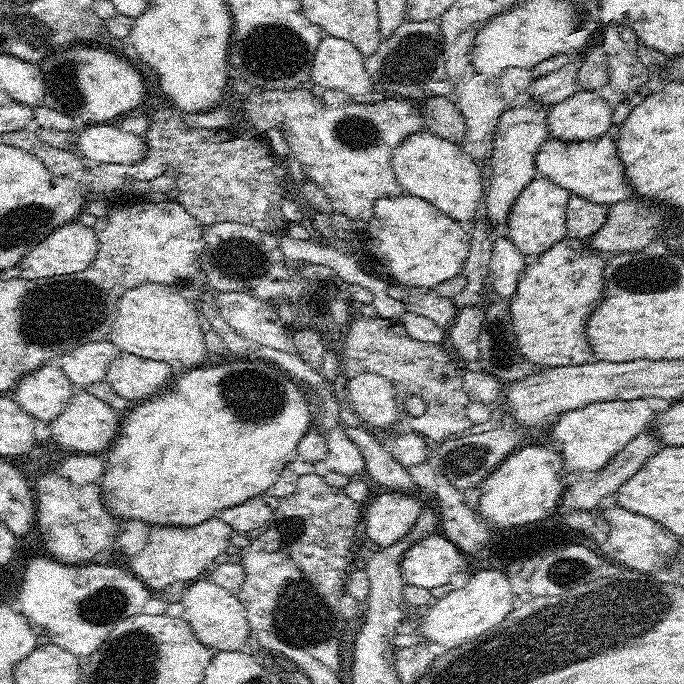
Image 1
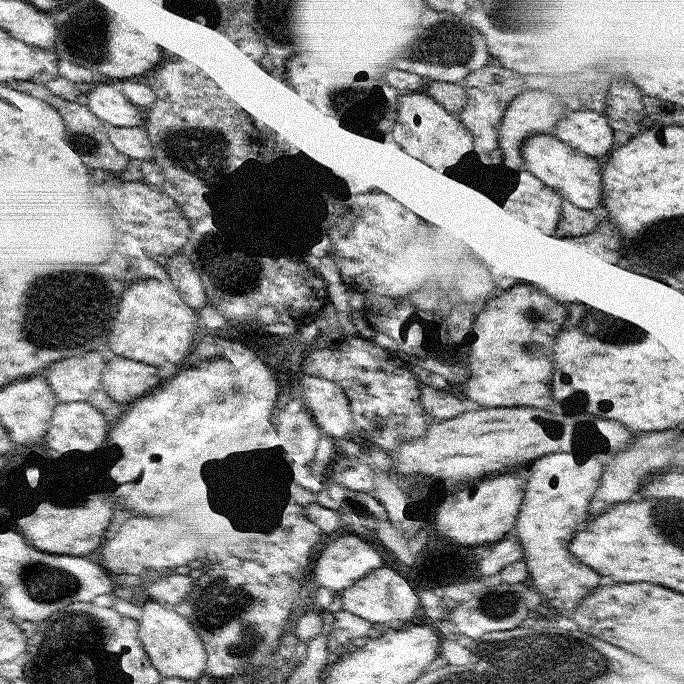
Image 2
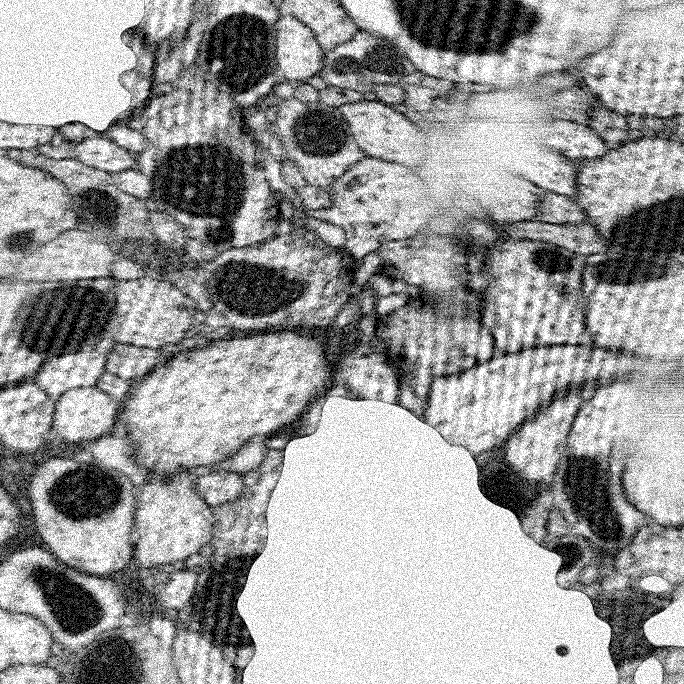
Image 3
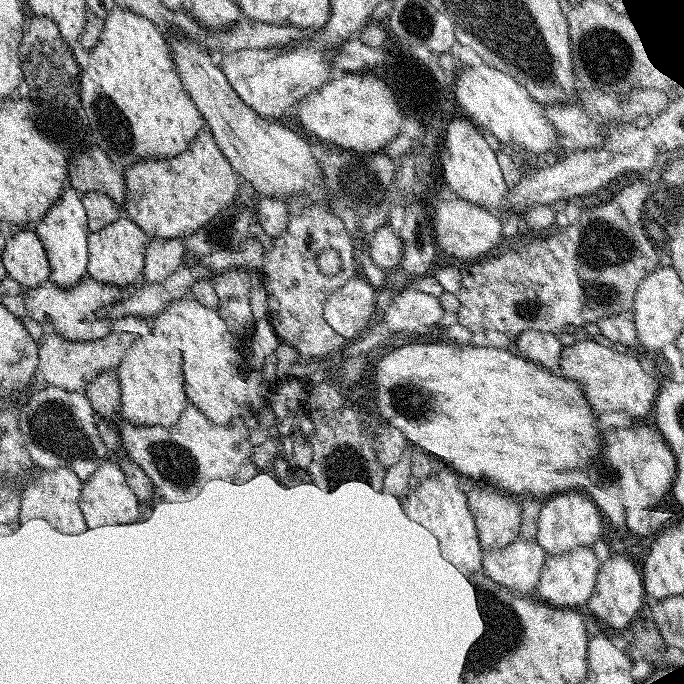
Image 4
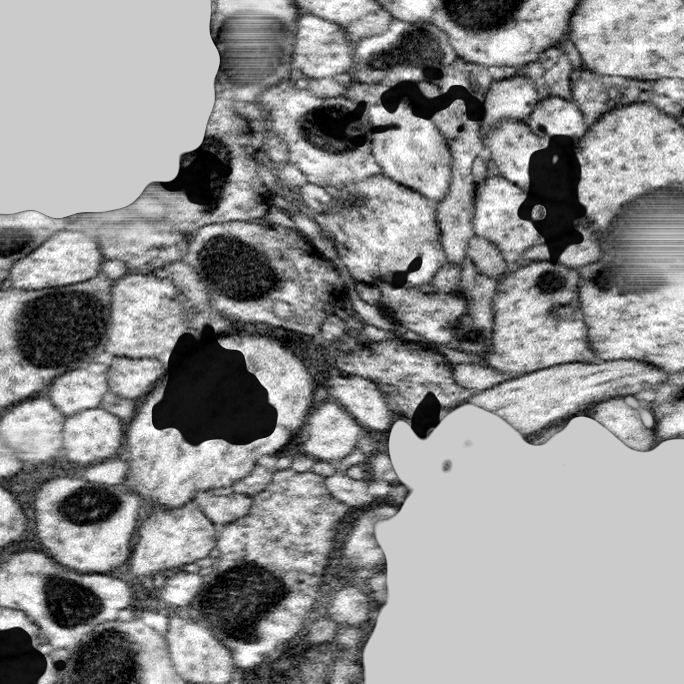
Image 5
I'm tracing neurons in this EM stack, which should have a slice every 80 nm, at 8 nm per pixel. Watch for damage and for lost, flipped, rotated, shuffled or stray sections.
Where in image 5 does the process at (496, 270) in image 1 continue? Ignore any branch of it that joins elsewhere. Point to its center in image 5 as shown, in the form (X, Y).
(488, 259)

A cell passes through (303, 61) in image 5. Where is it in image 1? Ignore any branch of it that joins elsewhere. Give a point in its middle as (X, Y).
(337, 63)

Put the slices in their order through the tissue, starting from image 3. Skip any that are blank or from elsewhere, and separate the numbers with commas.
3, 5, 2, 4, 1

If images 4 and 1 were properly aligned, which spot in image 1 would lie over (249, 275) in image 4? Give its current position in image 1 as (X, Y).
(444, 334)

